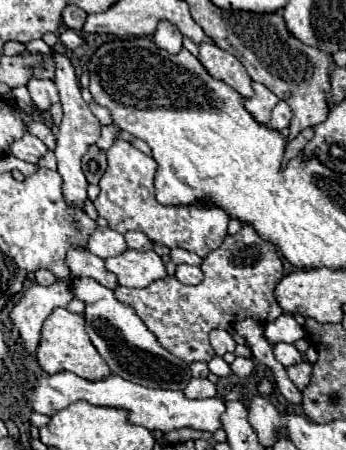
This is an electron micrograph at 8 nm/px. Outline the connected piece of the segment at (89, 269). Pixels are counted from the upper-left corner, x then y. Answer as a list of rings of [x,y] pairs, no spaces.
[[[86,248],[70,250],[68,256],[66,256],[66,264],[70,266],[74,276],[90,276],[90,278],[98,280],[100,284],[104,284],[106,288],[110,288],[110,290],[114,290],[118,286],[116,284],[116,276],[110,274],[104,268],[104,260],[94,256],[94,254],[90,254]]]

